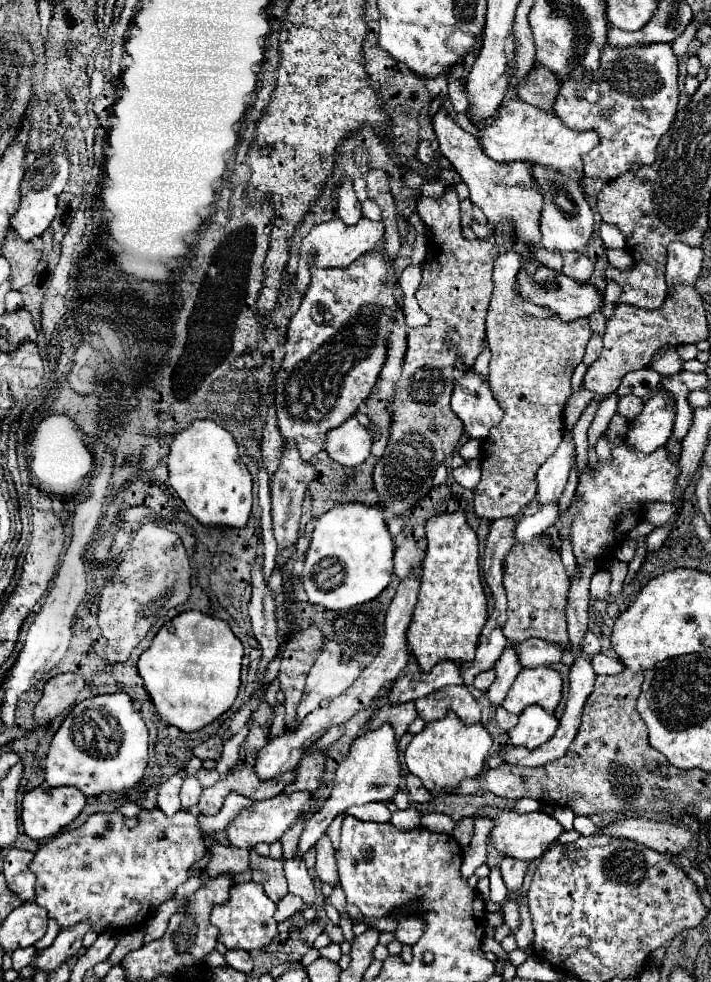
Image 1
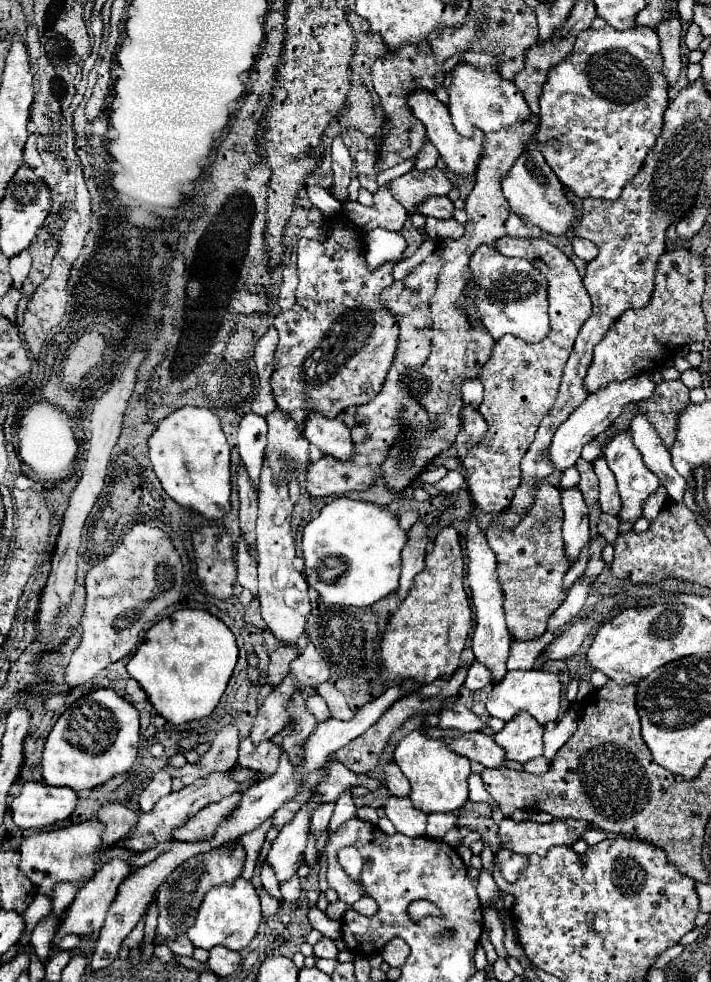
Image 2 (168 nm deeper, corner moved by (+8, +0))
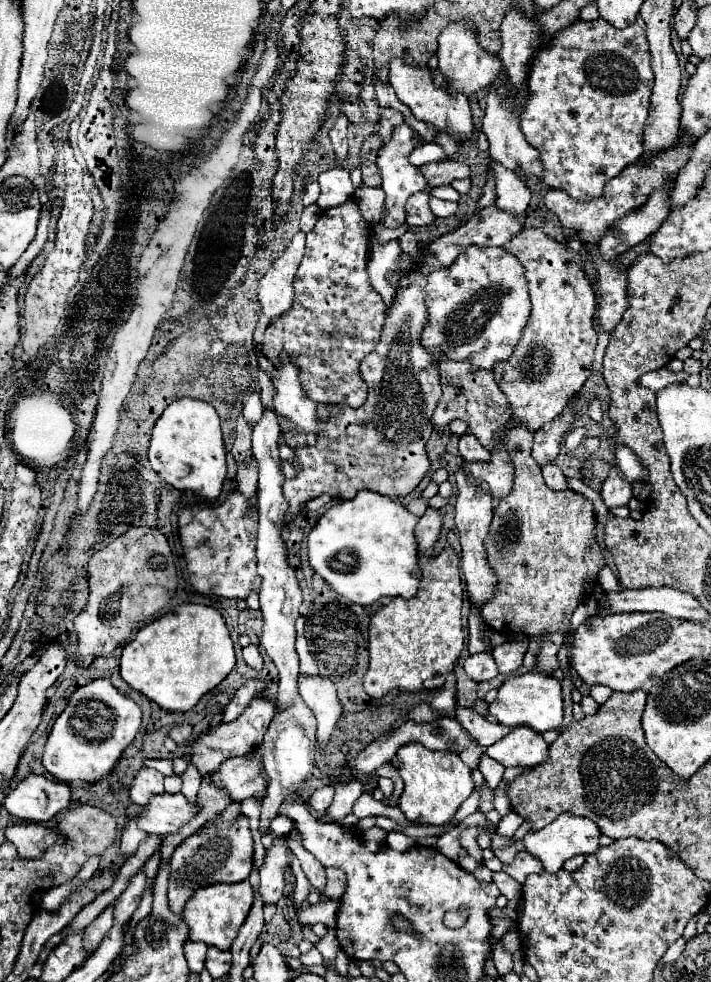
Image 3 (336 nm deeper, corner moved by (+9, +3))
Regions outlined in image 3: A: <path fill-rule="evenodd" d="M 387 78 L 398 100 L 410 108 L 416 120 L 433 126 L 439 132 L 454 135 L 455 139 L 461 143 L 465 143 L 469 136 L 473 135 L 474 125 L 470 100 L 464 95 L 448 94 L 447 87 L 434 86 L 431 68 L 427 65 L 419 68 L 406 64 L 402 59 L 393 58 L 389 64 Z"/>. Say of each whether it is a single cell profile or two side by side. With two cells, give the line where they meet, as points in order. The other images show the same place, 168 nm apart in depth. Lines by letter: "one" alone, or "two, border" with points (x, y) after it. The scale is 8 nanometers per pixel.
A: one

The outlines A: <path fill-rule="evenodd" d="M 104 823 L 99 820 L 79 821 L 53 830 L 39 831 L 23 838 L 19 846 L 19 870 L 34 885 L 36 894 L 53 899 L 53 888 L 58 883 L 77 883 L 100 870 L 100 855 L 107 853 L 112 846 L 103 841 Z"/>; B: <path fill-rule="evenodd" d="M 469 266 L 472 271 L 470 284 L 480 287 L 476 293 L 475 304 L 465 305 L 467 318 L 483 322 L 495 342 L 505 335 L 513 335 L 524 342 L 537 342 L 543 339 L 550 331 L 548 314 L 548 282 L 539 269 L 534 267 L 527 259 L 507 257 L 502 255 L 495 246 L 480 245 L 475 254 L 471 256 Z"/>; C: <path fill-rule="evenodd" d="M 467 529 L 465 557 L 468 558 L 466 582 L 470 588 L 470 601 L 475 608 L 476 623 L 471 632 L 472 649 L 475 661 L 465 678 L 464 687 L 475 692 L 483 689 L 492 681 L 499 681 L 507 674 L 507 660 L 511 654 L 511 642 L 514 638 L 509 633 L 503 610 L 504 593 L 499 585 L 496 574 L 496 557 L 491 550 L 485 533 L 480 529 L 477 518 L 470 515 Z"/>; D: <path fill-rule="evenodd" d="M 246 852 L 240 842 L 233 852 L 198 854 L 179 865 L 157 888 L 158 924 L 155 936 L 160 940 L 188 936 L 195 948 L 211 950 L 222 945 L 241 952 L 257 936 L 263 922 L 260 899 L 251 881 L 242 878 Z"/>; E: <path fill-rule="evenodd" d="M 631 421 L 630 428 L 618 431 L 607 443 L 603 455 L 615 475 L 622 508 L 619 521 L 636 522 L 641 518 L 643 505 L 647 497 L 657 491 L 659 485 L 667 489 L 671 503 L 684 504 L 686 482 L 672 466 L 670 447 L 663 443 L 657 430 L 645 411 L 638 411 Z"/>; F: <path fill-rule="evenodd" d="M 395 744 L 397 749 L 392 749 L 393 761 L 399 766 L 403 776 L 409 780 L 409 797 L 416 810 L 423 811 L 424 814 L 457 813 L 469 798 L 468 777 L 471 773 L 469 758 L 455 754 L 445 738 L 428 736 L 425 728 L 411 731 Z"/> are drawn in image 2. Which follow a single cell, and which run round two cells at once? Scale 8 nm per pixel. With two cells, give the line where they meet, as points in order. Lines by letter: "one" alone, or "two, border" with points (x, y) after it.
A: one
B: one
C: two, border (475, 660), (478, 660), (488, 670), (492, 680)
D: two, border (240, 876), (230, 885), (213, 886), (204, 895), (194, 921), (185, 932), (186, 935)
E: two, border (630, 427), (632, 442), (641, 453), (642, 462), (660, 483)
F: one

